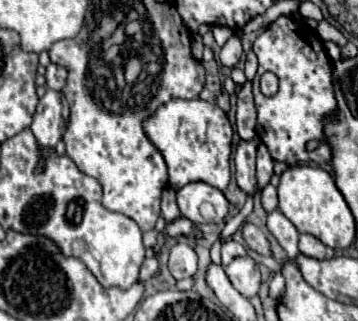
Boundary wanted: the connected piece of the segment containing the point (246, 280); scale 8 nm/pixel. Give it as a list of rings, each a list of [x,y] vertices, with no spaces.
[[[236,257],[230,265],[224,267],[230,283],[236,291],[240,291],[244,297],[252,299],[258,295],[260,289],[260,271],[252,257]]]

